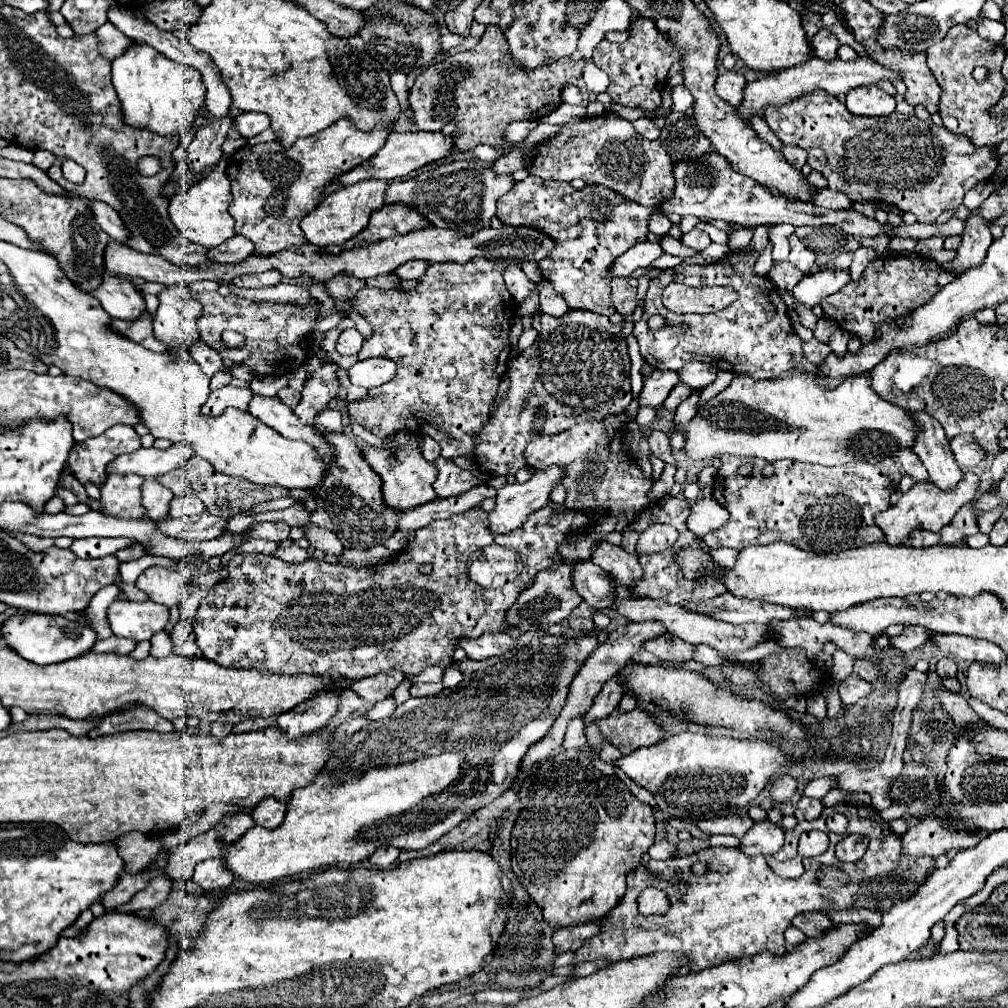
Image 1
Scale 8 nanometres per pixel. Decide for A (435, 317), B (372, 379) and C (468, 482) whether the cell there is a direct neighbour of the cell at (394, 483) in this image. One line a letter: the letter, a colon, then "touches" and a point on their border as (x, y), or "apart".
A: touches (399, 432)
B: apart
C: touches (435, 479)

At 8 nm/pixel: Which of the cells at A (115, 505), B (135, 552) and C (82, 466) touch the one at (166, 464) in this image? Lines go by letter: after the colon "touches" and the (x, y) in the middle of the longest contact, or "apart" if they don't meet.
A: touches (126, 473)
B: apart
C: touches (119, 456)

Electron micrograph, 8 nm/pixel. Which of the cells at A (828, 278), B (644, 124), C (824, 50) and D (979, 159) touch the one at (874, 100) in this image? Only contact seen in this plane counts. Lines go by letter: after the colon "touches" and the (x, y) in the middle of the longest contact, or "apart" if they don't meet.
A: apart
B: apart
C: apart
D: touches (865, 115)

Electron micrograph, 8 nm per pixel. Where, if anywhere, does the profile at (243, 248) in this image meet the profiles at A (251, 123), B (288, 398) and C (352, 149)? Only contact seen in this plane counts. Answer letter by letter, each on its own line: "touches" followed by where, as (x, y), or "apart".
A: apart
B: apart
C: touches (249, 239)

